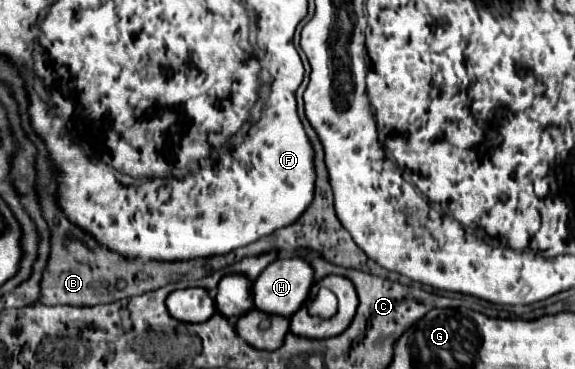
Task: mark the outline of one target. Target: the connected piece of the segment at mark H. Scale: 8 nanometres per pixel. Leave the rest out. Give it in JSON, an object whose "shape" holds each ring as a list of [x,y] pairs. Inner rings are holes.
{"shape":[[[302,258],[276,260],[254,280],[254,308],[266,314],[290,318],[306,302],[312,284],[314,284],[314,272],[306,260]]]}

